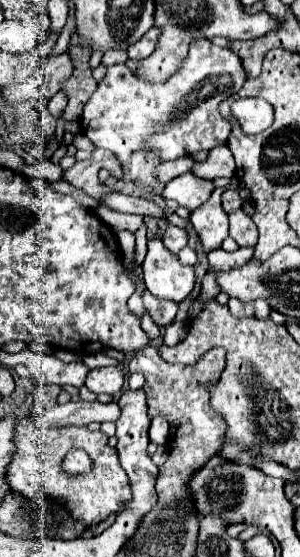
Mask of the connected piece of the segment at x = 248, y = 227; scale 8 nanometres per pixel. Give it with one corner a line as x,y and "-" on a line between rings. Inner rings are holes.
235,210
233,214
229,214
229,236
239,246
255,246
257,244
257,226
243,210

